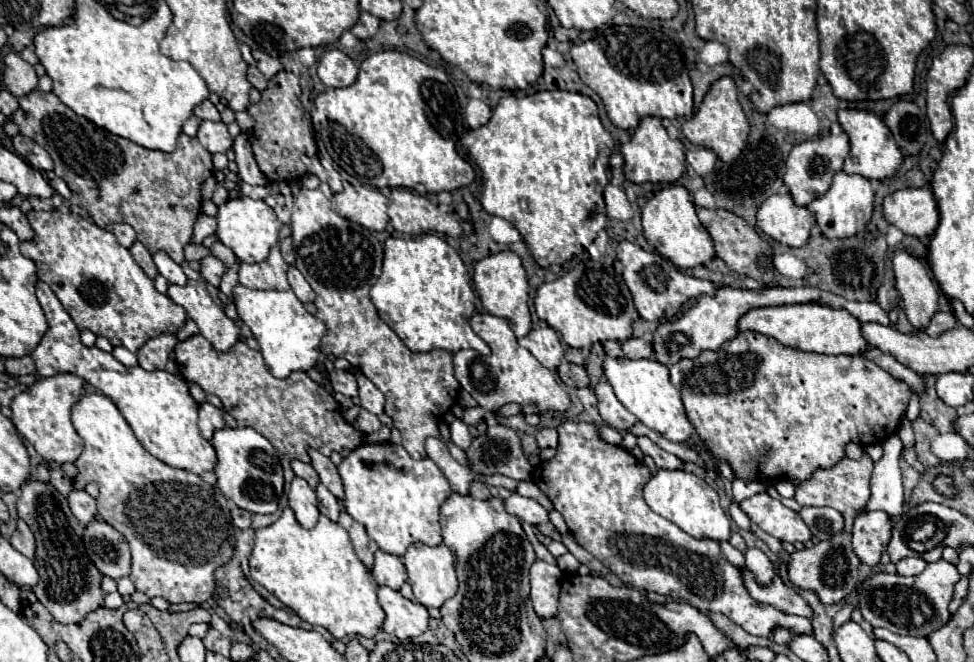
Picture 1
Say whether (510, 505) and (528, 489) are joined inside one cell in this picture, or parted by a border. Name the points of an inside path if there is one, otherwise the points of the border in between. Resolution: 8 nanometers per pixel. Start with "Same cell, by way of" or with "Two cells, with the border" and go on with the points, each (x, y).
Two cells, with the border (516, 491), (525, 498), (532, 498), (539, 502), (548, 513)

